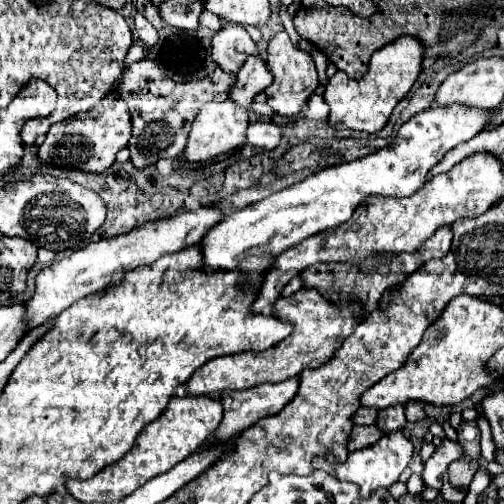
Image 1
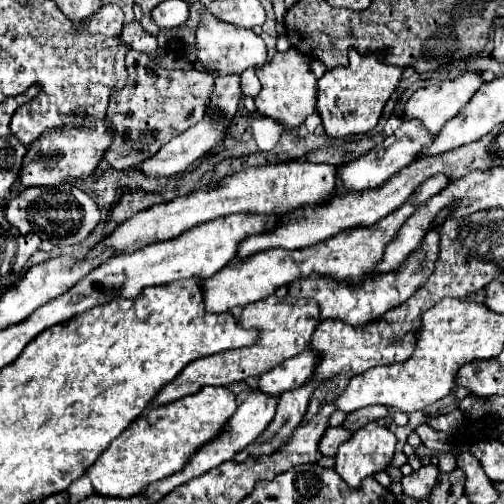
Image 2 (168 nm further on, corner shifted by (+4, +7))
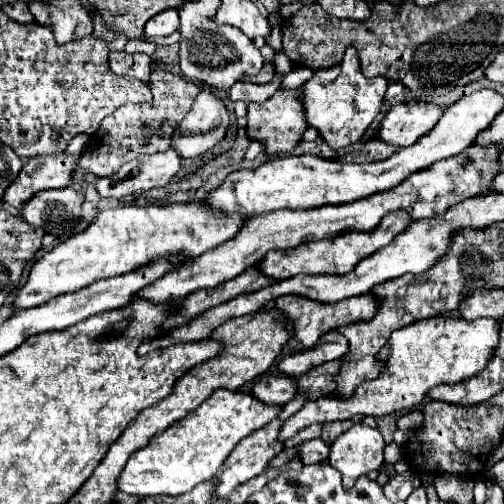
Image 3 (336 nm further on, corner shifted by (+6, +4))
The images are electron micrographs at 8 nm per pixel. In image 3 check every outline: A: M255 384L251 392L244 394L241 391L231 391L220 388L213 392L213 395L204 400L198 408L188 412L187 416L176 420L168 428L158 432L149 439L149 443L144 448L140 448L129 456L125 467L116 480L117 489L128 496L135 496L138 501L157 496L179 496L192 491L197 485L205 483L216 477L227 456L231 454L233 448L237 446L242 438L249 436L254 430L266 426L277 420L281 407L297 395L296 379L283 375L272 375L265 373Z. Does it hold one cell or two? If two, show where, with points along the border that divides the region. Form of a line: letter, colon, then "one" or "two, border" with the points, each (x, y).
A: two, border (249, 393), (265, 405), (280, 407)

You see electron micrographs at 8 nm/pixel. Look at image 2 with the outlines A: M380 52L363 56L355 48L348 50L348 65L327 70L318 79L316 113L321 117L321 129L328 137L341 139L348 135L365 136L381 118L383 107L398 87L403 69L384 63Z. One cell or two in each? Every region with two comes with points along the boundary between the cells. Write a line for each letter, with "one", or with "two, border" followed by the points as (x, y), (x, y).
A: one

